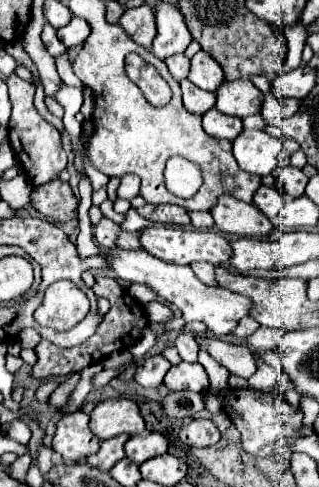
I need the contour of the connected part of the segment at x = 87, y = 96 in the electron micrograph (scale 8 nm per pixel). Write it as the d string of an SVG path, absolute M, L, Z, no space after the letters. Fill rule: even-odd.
M84 89L84 103L82 103L80 113L84 115L86 121L90 121L92 119L92 111L94 111L94 93L90 89Z

